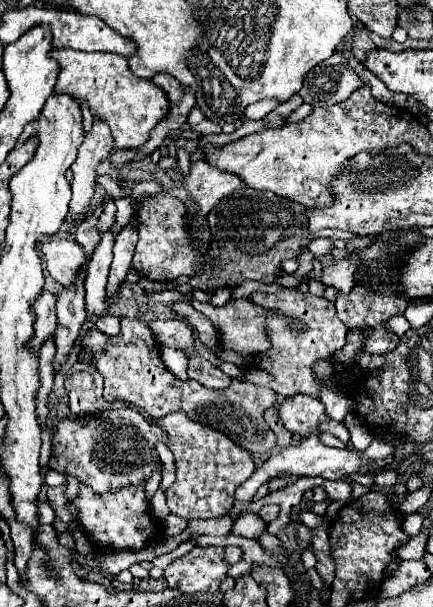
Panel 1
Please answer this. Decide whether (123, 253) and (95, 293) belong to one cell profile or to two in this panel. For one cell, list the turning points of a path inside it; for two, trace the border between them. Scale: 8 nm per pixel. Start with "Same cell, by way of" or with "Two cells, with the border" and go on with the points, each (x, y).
Two cells, with the border (108, 297), (107, 284), (110, 265), (113, 261), (113, 248), (115, 245), (116, 235)

